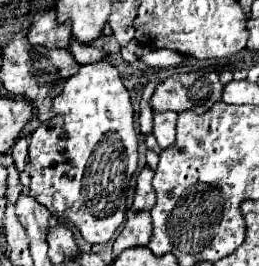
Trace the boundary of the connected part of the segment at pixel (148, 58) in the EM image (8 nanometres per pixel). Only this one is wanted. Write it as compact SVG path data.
M144 48L140 60L146 66L150 66L150 68L170 68L170 66L184 64L188 58L184 58L182 54L176 54L172 50L152 50L152 48Z

